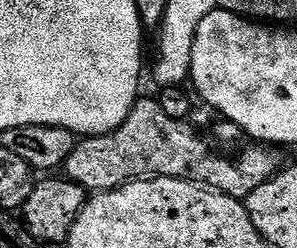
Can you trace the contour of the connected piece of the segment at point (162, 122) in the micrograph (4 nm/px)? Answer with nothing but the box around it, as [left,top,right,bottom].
[62,98,281,200]

